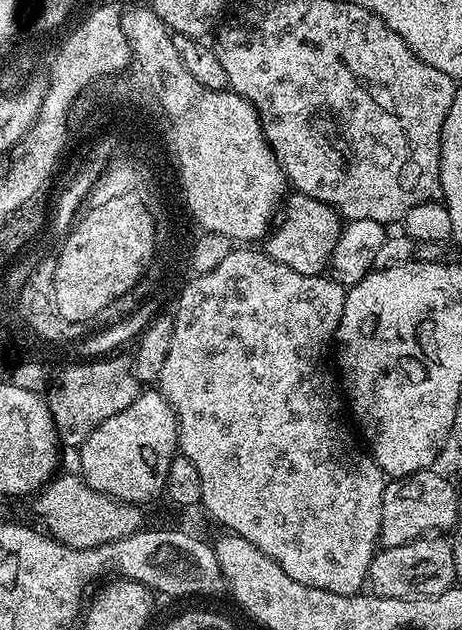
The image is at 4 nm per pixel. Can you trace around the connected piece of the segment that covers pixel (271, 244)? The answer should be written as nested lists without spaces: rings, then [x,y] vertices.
[[[295,191],[286,198],[277,224],[268,232],[265,251],[273,259],[285,263],[285,267],[301,271],[301,275],[318,277],[331,264],[333,247],[337,247],[337,239],[343,231],[343,226],[344,222],[333,207]]]

